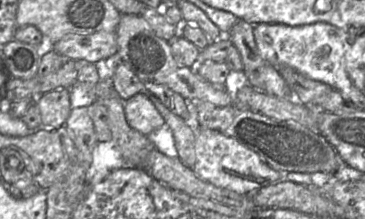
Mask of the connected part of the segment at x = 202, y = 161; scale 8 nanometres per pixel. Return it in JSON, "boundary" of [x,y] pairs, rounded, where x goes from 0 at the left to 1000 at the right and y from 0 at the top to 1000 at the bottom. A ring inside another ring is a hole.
{"boundary":[[[545,580],[537,594],[534,694],[526,776],[542,808],[655,886],[685,890],[718,854],[767,831],[770,785],[784,785],[748,772],[699,689],[584,589]]]}

